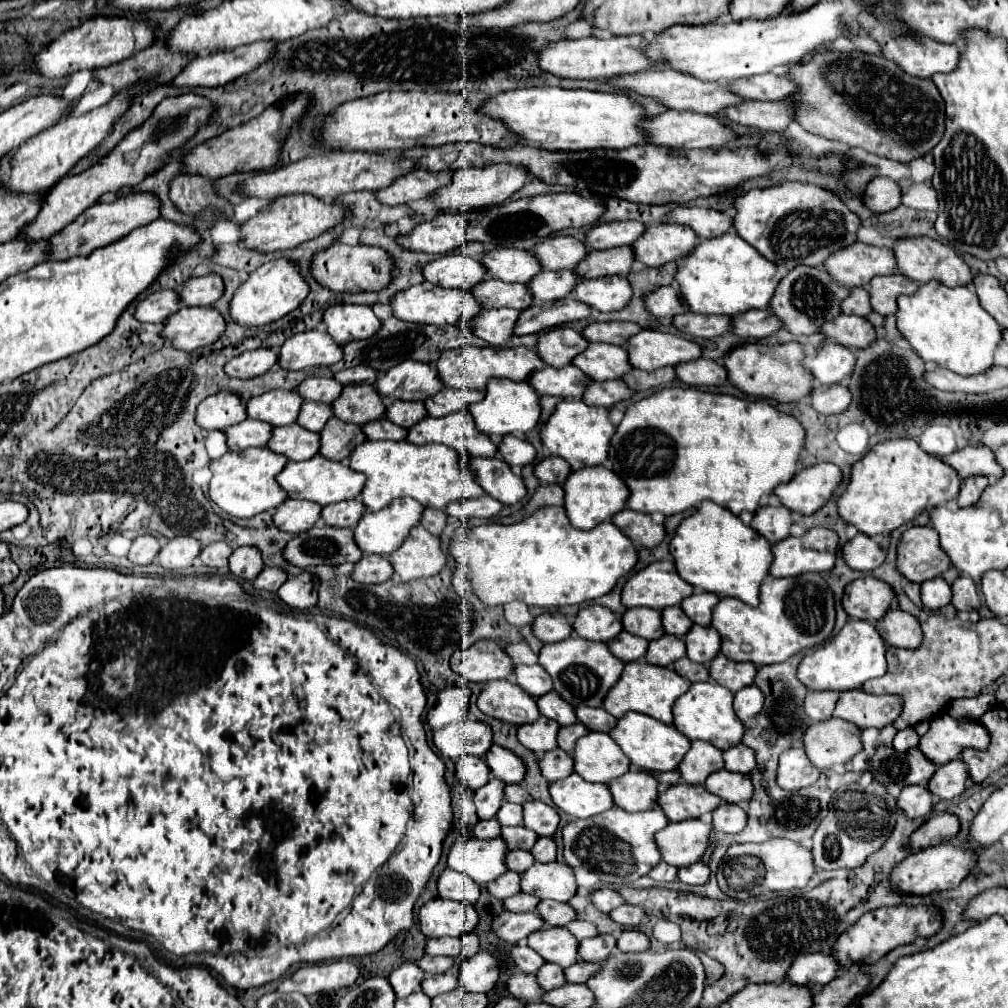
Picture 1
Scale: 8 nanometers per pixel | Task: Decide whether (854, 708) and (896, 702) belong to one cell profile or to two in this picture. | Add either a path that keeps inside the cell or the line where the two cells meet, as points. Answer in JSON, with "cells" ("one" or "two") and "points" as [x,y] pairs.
{"cells":"one","points":[[858,706]]}

